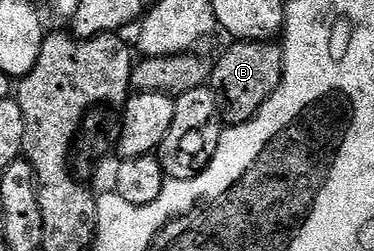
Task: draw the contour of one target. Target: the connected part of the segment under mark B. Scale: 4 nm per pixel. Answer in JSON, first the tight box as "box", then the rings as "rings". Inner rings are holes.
{"box":[210,41,284,126],"rings":[[[236,41],[212,67],[210,87],[220,108],[220,119],[225,126],[252,121],[261,107],[278,91],[284,77],[284,50],[272,41]]]}

